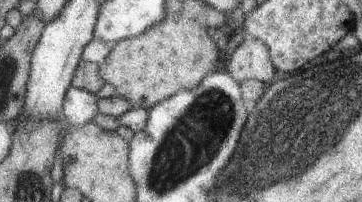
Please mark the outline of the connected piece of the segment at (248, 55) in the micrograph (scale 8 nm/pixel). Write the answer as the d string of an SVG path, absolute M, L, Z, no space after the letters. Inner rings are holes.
M246 35L244 42L236 48L234 54L232 54L230 58L230 64L228 64L227 71L236 82L241 83L244 82L244 80L256 79L268 85L275 80L274 72L276 72L274 64L272 64L268 46L251 35Z

